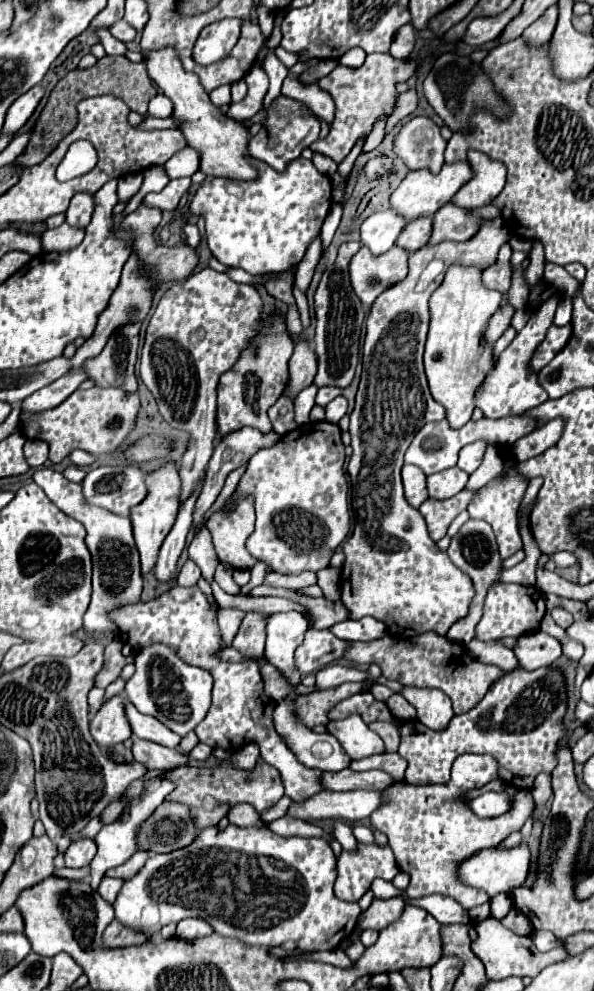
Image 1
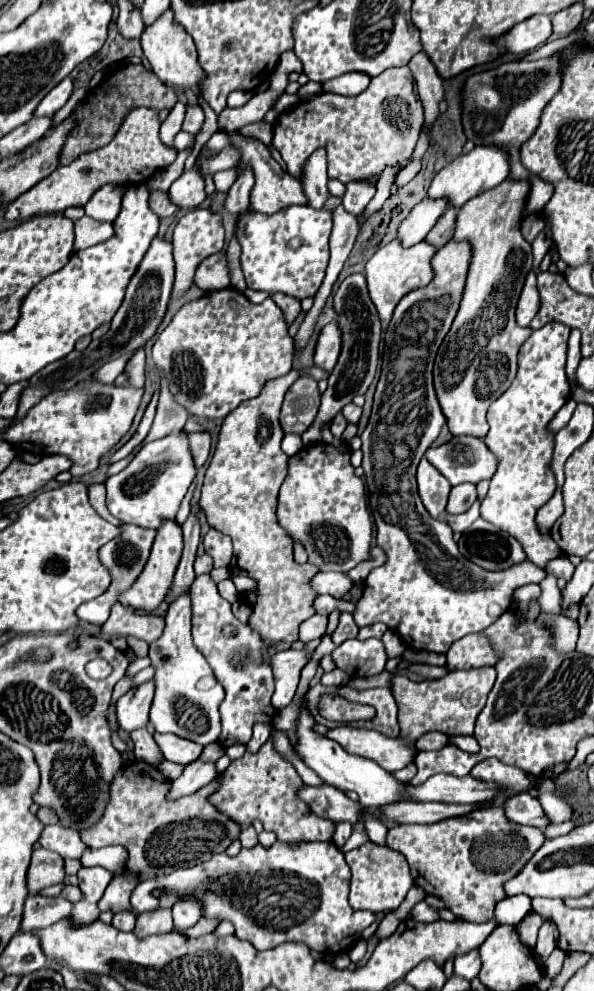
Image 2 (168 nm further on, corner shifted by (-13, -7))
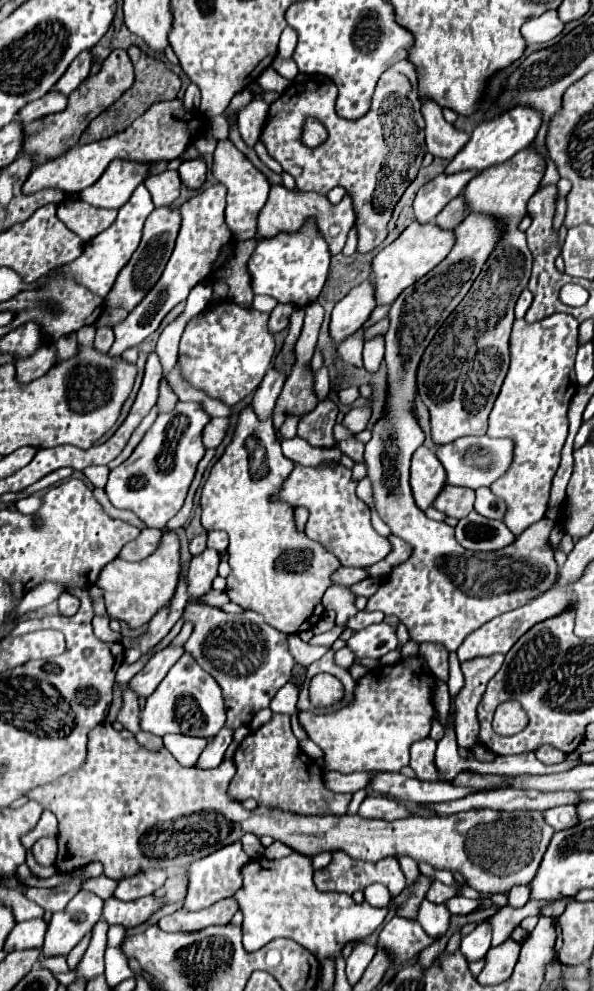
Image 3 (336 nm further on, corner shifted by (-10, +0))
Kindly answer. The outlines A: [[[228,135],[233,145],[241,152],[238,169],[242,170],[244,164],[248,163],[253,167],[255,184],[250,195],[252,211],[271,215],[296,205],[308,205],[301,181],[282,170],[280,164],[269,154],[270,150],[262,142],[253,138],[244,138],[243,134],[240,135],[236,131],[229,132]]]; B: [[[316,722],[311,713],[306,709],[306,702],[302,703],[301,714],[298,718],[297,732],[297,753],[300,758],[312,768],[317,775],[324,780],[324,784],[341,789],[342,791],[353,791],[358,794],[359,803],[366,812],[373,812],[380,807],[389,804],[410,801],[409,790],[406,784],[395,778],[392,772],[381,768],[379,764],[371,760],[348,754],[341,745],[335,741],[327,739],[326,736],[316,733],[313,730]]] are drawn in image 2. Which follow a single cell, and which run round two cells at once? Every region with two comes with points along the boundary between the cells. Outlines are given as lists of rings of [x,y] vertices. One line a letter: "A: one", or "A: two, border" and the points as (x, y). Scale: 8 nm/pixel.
A: one
B: one

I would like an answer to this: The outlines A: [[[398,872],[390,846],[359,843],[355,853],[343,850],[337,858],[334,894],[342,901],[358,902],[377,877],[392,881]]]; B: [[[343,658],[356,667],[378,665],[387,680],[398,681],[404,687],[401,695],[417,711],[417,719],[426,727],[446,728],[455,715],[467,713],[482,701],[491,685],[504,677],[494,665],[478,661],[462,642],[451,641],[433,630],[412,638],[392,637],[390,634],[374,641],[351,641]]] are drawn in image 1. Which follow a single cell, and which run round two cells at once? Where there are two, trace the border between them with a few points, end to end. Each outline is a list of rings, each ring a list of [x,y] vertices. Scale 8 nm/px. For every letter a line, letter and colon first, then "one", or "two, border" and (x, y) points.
A: one
B: two, border (404, 687), (406, 685), (413, 685), (439, 688), (449, 699), (454, 713)

